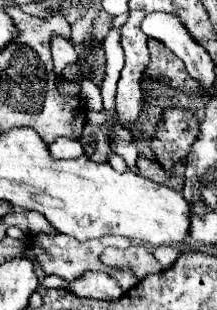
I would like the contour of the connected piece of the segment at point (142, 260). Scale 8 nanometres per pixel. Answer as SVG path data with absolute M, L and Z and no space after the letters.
M131 246L127 252L119 252L115 248L107 248L103 252L103 262L109 266L129 266L139 280L143 280L147 274L163 272L165 268L157 262L153 252L145 246Z

